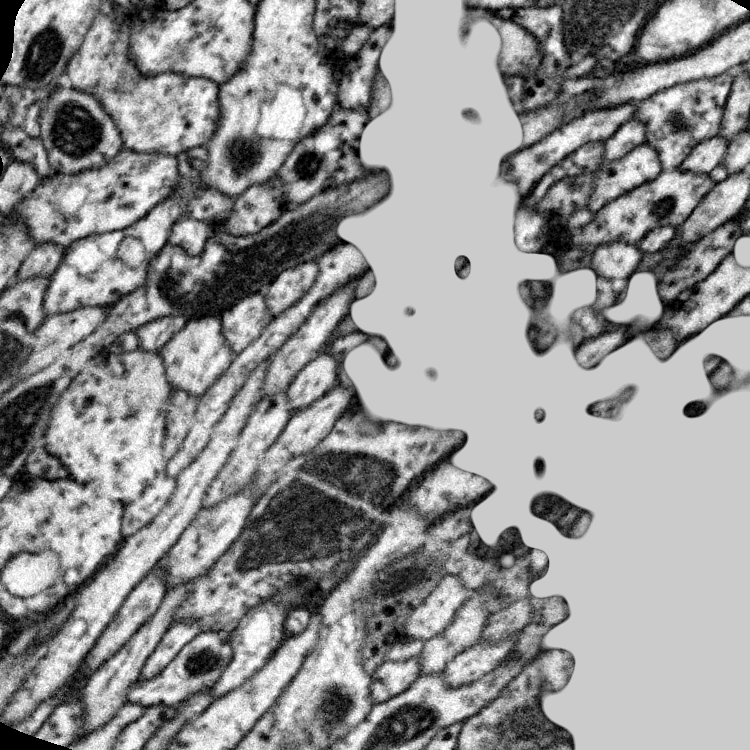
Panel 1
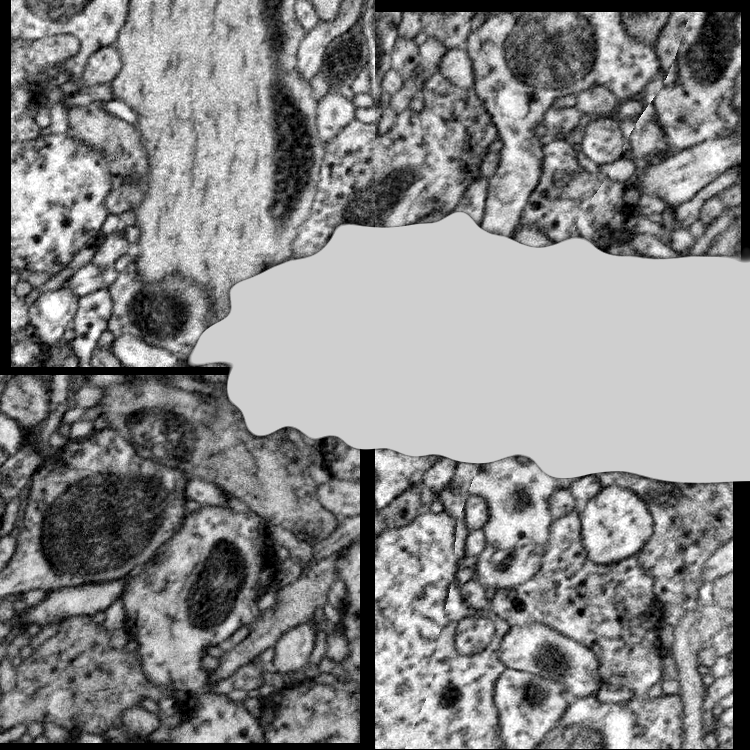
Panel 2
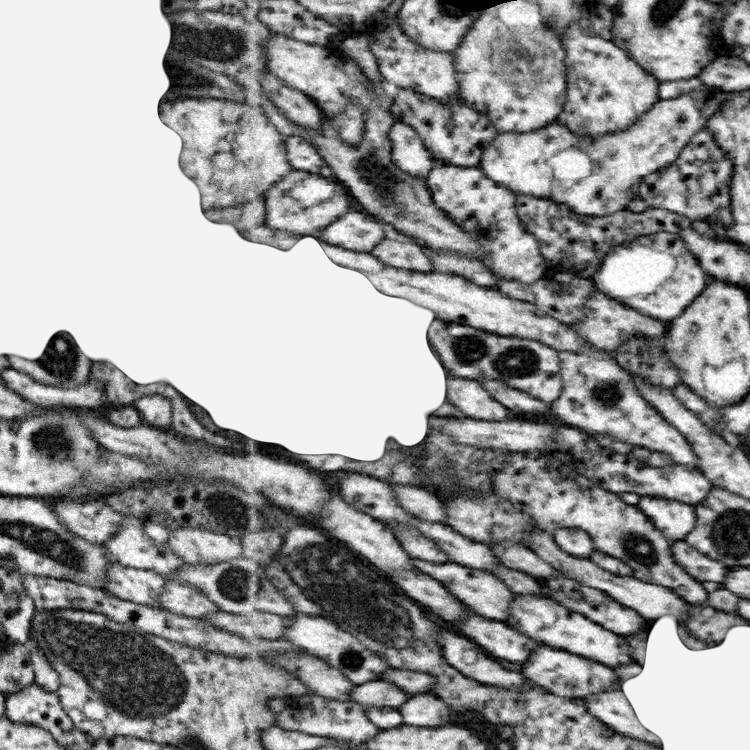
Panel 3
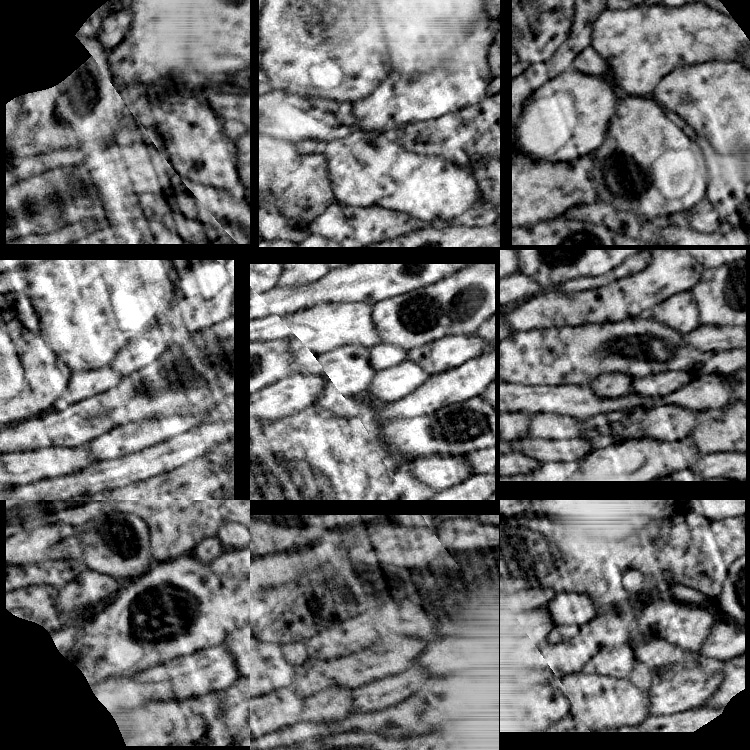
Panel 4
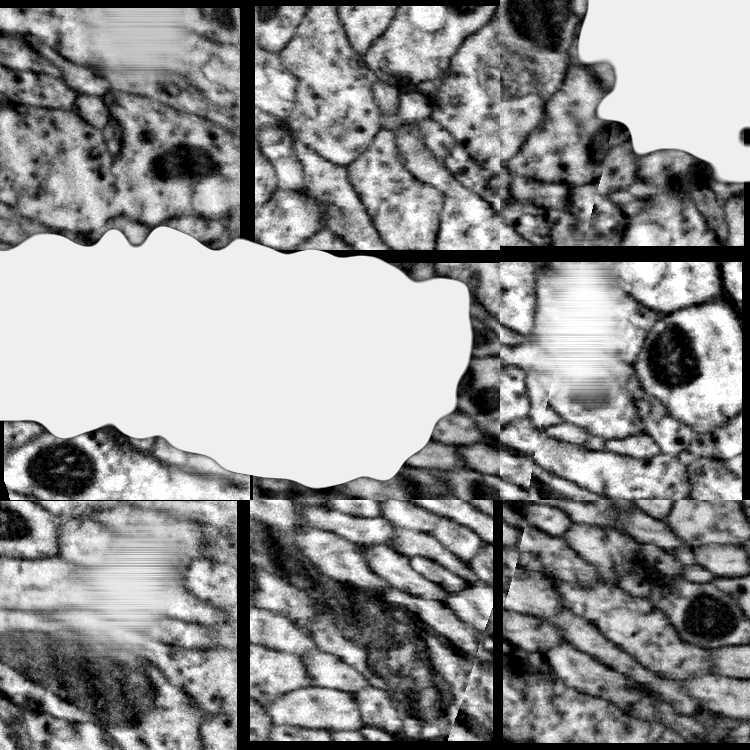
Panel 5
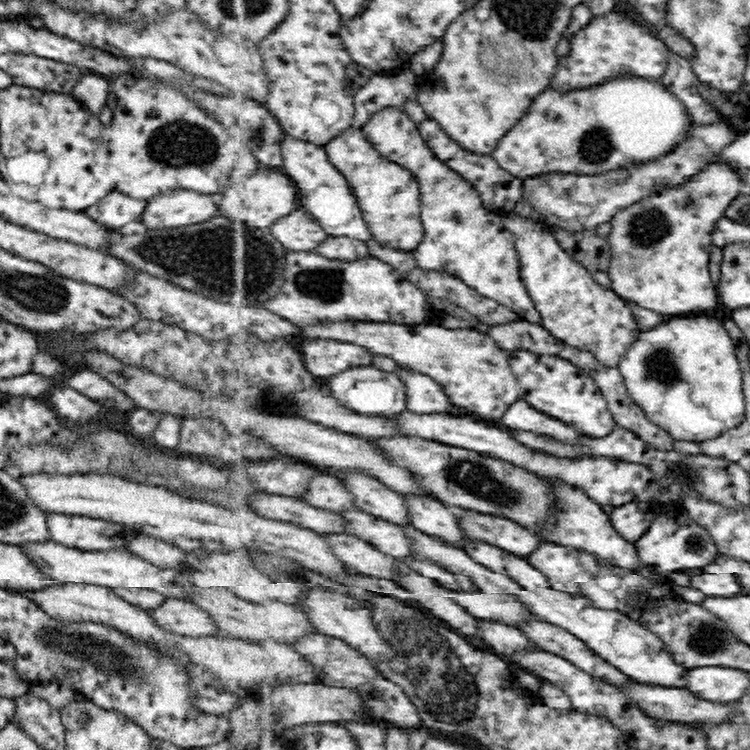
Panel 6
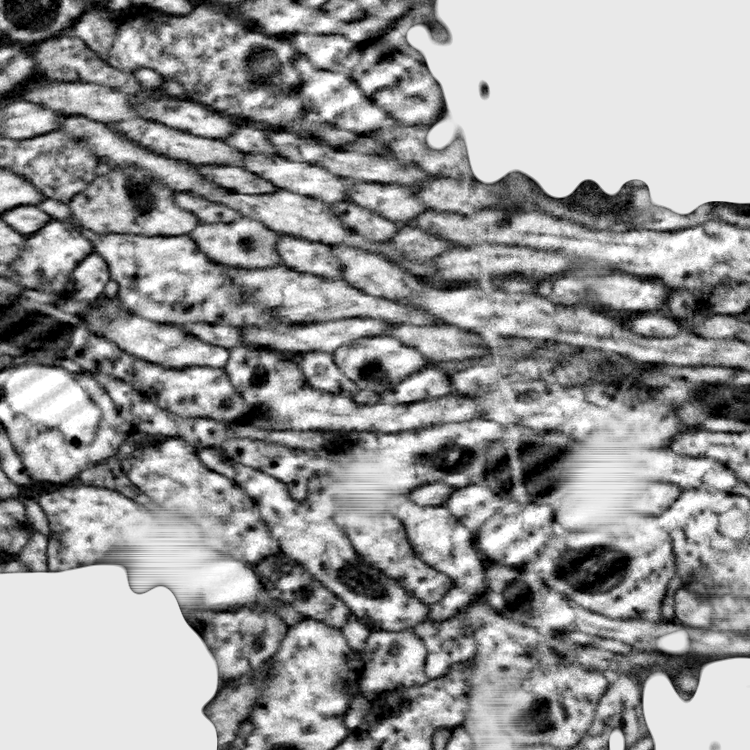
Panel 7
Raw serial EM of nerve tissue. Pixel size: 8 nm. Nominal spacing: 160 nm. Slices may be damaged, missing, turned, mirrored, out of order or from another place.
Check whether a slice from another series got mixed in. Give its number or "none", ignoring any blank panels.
2

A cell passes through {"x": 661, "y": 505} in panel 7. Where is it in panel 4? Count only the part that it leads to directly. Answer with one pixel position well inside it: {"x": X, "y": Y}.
{"x": 82, "y": 386}

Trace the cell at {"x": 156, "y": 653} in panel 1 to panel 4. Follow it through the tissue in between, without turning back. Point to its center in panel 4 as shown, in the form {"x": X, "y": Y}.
{"x": 31, "y": 546}

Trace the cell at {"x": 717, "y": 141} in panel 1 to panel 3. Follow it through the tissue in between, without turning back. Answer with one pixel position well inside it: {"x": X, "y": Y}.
{"x": 705, "y": 568}

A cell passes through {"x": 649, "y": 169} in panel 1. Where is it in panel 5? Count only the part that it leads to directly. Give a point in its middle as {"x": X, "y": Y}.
{"x": 656, "y": 500}

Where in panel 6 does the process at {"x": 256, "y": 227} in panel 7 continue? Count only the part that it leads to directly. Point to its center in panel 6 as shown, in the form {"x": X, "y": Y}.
{"x": 512, "y": 536}

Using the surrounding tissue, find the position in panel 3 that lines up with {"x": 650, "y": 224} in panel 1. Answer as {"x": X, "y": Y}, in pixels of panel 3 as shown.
{"x": 633, "y": 553}

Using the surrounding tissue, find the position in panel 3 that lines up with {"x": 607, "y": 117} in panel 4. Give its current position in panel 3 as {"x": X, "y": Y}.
{"x": 699, "y": 295}

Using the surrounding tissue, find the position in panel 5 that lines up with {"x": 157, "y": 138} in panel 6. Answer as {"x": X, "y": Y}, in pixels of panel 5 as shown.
{"x": 156, "y": 158}

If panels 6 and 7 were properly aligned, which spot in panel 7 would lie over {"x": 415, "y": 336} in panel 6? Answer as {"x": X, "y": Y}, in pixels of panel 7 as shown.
{"x": 330, "y": 423}

